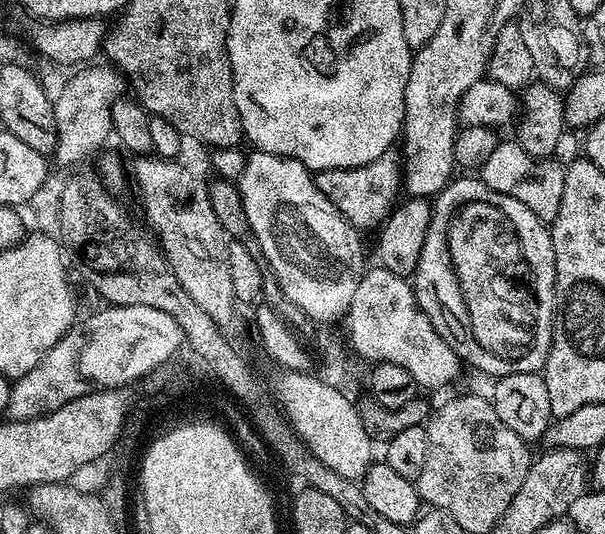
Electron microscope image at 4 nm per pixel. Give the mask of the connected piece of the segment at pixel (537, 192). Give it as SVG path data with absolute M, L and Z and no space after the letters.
M497 143L494 154L490 154L490 159L478 169L478 178L490 186L490 190L498 190L498 194L518 198L518 202L522 202L522 206L526 206L526 210L533 212L539 220L552 221L562 206L564 168L552 158L535 160L518 143Z

